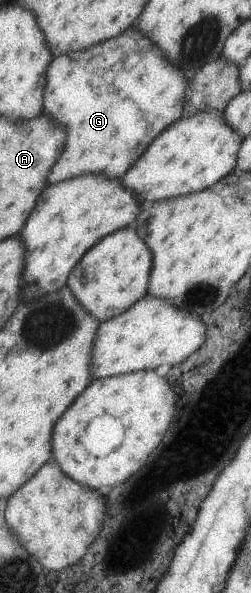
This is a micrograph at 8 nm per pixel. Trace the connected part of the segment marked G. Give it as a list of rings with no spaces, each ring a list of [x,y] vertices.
[[[136,26],[126,28],[114,38],[92,44],[86,50],[66,52],[53,58],[45,74],[46,88],[43,88],[44,106],[41,110],[64,126],[66,142],[56,164],[48,172],[50,185],[66,178],[76,178],[78,174],[102,174],[106,178],[119,180],[160,132],[184,116],[183,104],[188,80],[157,46],[144,38]]]

